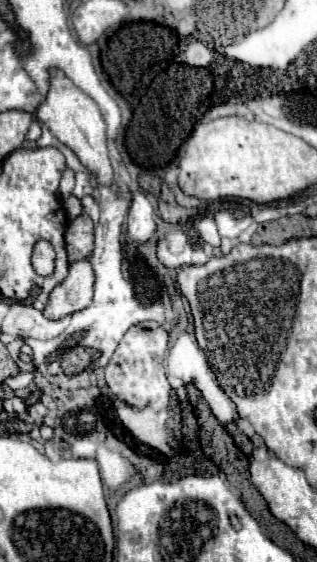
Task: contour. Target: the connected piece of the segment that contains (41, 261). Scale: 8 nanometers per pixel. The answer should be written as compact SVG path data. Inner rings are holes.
M41 240L40 244L34 248L34 254L32 254L32 264L34 264L34 270L40 274L40 276L50 276L54 272L55 251L51 244L47 241Z

